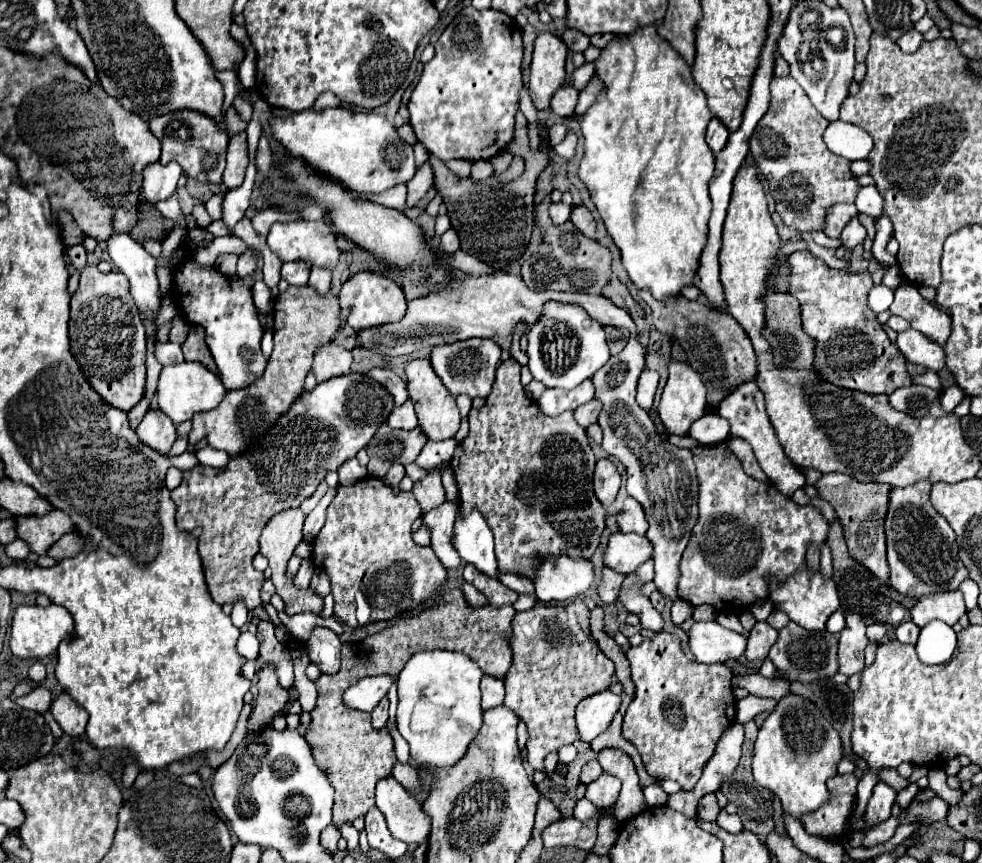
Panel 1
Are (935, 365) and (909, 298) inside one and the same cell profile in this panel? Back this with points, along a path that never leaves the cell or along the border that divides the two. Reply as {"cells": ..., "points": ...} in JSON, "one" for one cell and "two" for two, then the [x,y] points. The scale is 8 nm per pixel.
{"cells":"two","points":[[909,328],[917,329],[918,331],[920,331],[920,333],[923,333],[928,339],[931,339],[934,343],[943,346]]}

